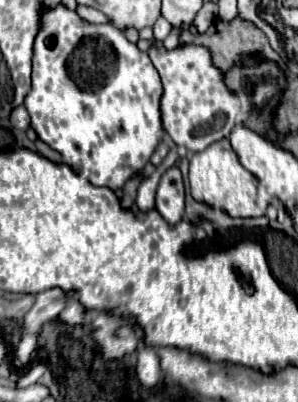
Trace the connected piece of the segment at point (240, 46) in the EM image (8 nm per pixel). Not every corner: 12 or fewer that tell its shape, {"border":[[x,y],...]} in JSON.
{"border":[[241,16],[215,18],[205,34],[179,44],[205,44],[227,72],[245,54],[279,62],[263,30]]}

